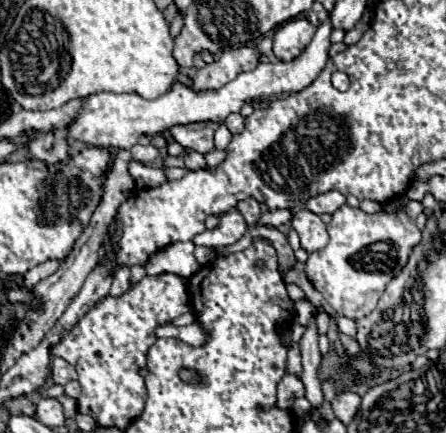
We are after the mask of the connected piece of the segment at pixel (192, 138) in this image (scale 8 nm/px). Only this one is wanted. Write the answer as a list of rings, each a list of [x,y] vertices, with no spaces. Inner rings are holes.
[[[213,121],[173,125],[169,129],[169,135],[187,149],[193,149],[199,153],[209,153],[213,149],[213,135],[215,135],[217,127],[219,127],[219,123],[213,123]]]

